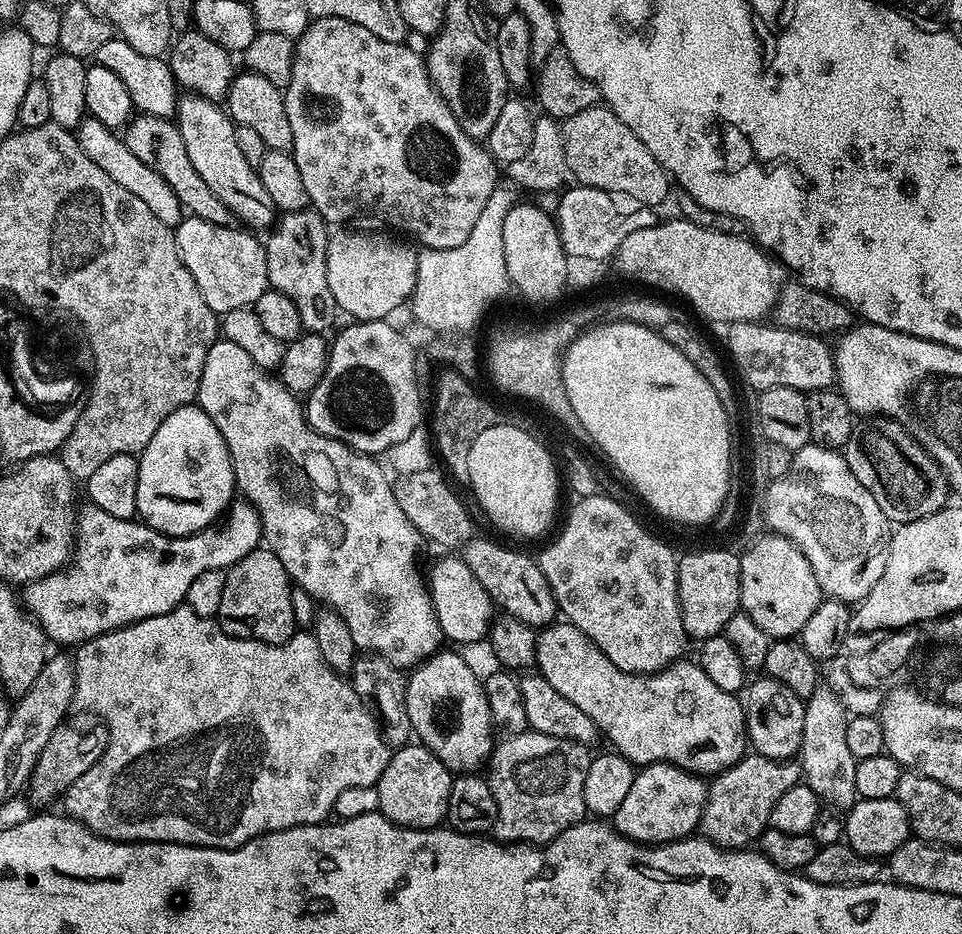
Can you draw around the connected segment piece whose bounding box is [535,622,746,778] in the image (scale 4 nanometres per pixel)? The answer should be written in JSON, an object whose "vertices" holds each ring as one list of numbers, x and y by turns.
{"vertices":[[553,622,543,629,536,637,536,663,539,675,546,678,546,682,550,682,550,686,554,686,554,690,558,690,558,694,563,694,570,702,574,702,574,706,580,707,582,714,586,714,594,722,597,733,601,737,604,736,609,740,611,747,619,752,621,756,625,756,631,764,643,766,645,764,673,764,682,770,691,772,693,776,702,776,711,778,718,772,725,772,730,766,734,766,740,760,740,757,746,752,746,729,744,726,744,706,733,693,721,690,719,686,714,686,714,682,710,682,710,678,706,678,706,674,700,668,699,663,692,662,687,664,687,659,681,658,676,663,664,668,660,672,654,672,651,676,636,676,633,672,623,672,618,670,618,666,614,666,614,662,610,662,610,658,606,658,606,654,602,654,602,650,598,650,598,646,594,646,594,642,590,642,590,638,586,638,586,634,582,634,582,630,578,630,572,624,567,622]]}

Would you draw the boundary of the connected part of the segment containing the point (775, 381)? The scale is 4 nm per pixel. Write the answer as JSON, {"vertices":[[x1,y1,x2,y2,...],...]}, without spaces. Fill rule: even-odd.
{"vertices":[[747,320,727,329,728,352,750,387,763,390,790,386,805,394,833,387,834,356,827,339,779,326,767,328,766,325,764,322]]}

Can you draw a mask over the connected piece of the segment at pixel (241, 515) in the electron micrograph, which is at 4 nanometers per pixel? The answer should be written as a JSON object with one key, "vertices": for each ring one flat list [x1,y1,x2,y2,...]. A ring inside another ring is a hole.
{"vertices":[[88,502,78,512,76,543,70,563,46,578,23,585,22,603,40,623,53,645,79,646,116,628,181,607,188,599,190,582,194,582,198,574,206,570,230,569,261,544,260,519,254,506,247,502,233,503,227,515,192,536,167,536,139,519,114,518,114,514,106,514,106,510]]}

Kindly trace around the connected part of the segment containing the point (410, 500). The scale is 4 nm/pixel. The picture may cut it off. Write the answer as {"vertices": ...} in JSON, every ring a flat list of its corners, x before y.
{"vertices":[[431,467,414,474,401,475,394,484,396,501,402,514,410,518,425,541,433,540,434,543,441,544,444,550,456,550,473,539,474,525,464,509,463,499,458,494,456,497,455,490,444,481,445,473,436,471,435,467]]}

